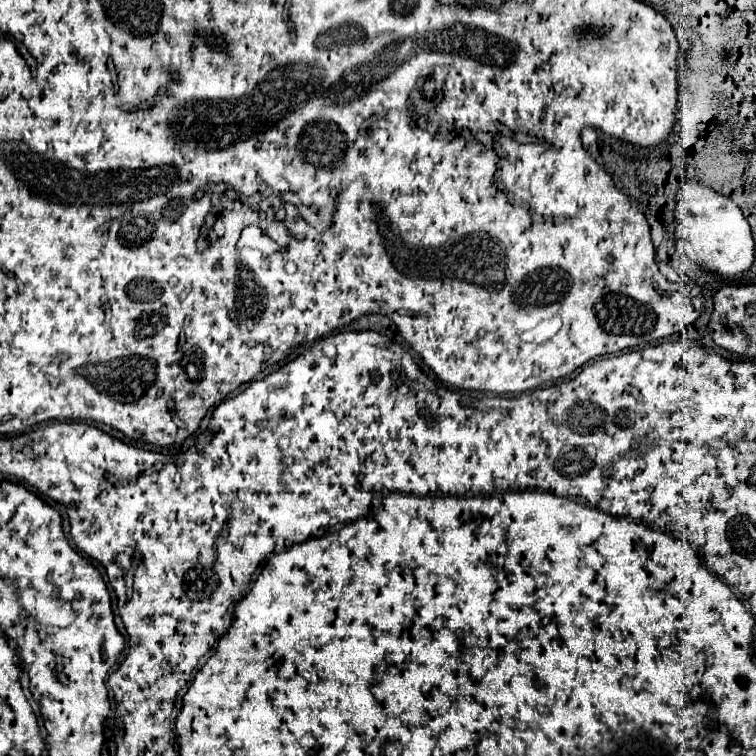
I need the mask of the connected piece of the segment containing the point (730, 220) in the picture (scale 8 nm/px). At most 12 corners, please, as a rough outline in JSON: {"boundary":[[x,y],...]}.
{"boundary":[[685,180],[677,244],[723,278],[755,262],[751,226],[735,202]]}

